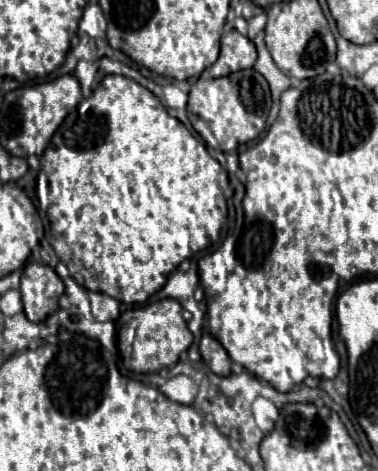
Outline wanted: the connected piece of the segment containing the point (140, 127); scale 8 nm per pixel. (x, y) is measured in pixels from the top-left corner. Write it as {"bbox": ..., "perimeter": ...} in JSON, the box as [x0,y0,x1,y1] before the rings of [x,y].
{"bbox":[36,74,229,304],"perimeter":[[[110,74],[110,76],[106,76],[102,80],[98,90],[94,90],[94,94],[90,98],[82,100],[78,104],[78,108],[72,114],[68,114],[68,118],[60,124],[60,128],[52,136],[50,146],[40,156],[36,193],[39,205],[48,206],[46,212],[48,218],[50,218],[50,224],[52,224],[52,240],[50,240],[50,244],[52,244],[56,256],[60,258],[60,262],[64,262],[68,266],[70,276],[80,286],[84,286],[86,290],[102,292],[102,294],[108,294],[108,296],[112,296],[116,300],[120,296],[120,300],[126,302],[126,304],[142,304],[146,303],[152,294],[156,294],[166,284],[168,274],[172,270],[176,270],[182,260],[194,256],[196,252],[204,250],[206,246],[211,244],[209,236],[214,236],[214,242],[218,240],[222,222],[226,220],[226,198],[223,194],[223,185],[225,184],[229,184],[227,172],[217,160],[210,156],[201,138],[193,135],[180,120],[172,118],[166,112],[164,104],[150,90],[146,90],[144,86],[140,86],[138,82],[134,82],[134,80],[126,78],[126,76]]]}

